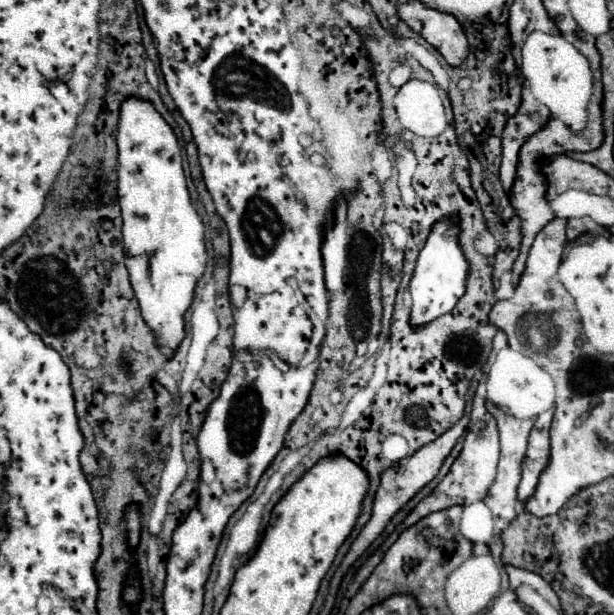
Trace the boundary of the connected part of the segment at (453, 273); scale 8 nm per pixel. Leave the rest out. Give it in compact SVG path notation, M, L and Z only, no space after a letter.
M456 216L436 222L418 256L414 276L408 284L408 292L412 296L412 308L410 308L410 326L412 328L424 328L432 320L448 314L466 290L468 262L458 244L458 234L460 234L460 228L458 228Z

